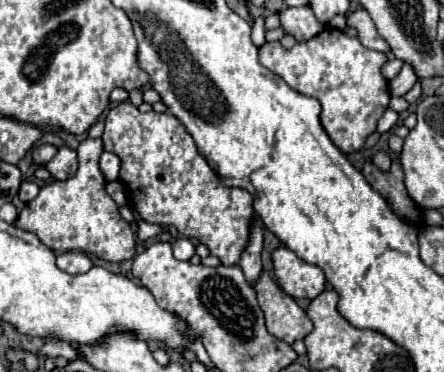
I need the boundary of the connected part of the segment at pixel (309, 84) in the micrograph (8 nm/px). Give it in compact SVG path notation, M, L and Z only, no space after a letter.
M326 27L318 37L296 43L292 49L284 49L280 41L266 41L260 47L260 63L266 69L282 77L292 89L320 101L320 123L344 155L364 147L366 137L376 131L378 119L388 109L390 89L388 79L382 75L386 61L388 57L384 53L366 49L356 37L348 37L334 27Z

